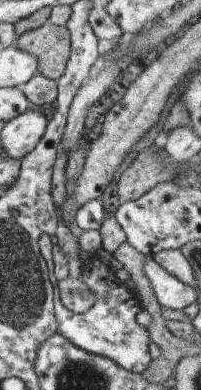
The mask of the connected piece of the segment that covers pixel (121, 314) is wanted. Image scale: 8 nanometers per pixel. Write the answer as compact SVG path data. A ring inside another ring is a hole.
M95 253L91 256L91 262L83 266L81 279L96 298L93 306L82 313L74 313L65 308L60 299L57 282L53 281L55 288L54 314L58 324L57 334L63 335L75 346L90 353L110 358L128 371L142 373L153 358L149 348L152 340L149 338L147 327L139 325L135 319L137 313L143 309L139 295L121 283Z

